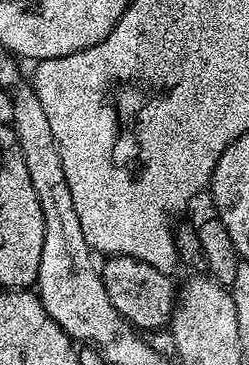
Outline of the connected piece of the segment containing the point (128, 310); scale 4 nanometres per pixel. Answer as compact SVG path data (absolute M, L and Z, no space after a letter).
M112 256L105 261L101 269L102 281L108 290L108 298L118 313L135 329L162 328L170 323L176 303L176 284L170 281L167 273L148 266L148 262L140 262L127 256Z

